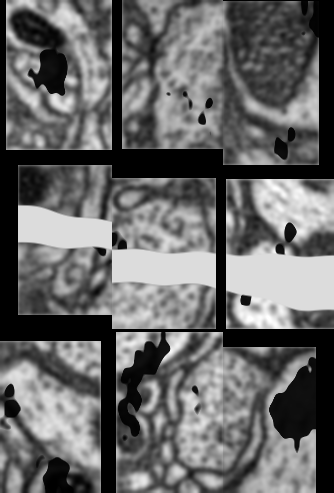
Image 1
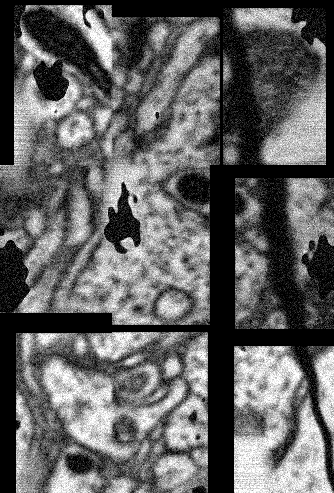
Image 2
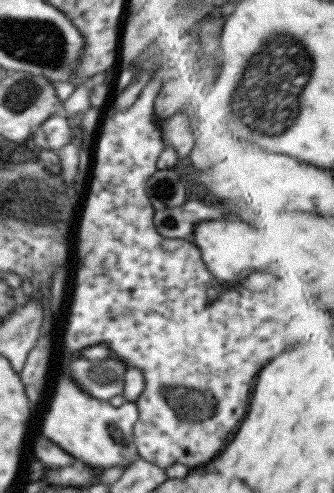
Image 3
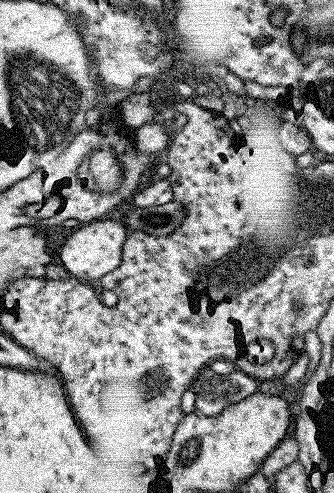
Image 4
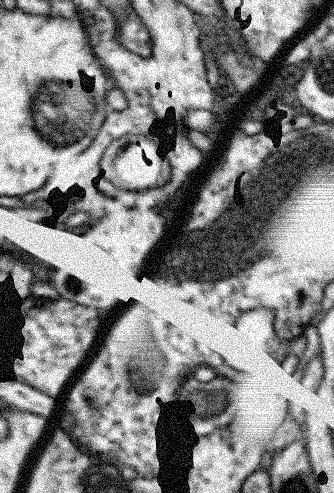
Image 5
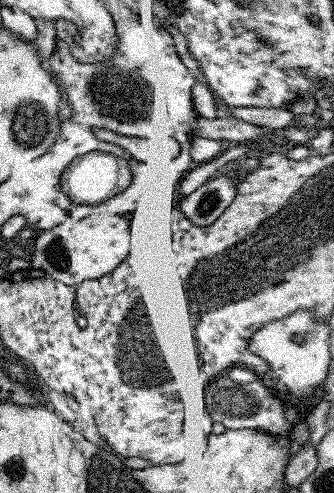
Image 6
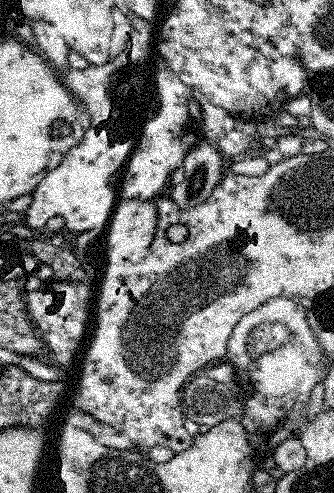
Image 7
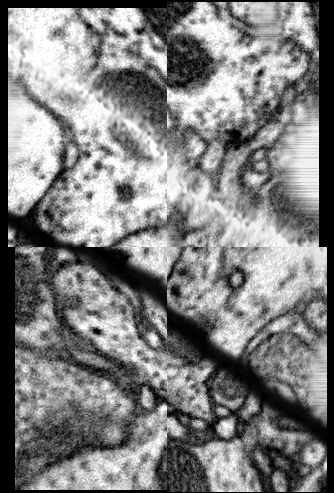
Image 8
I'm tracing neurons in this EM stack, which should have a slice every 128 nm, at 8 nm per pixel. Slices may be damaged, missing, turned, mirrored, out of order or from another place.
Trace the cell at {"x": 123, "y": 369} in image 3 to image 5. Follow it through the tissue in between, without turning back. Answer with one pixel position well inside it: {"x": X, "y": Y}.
{"x": 202, "y": 407}

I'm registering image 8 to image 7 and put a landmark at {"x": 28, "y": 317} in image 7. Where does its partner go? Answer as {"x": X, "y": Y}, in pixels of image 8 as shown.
{"x": 33, "y": 287}

